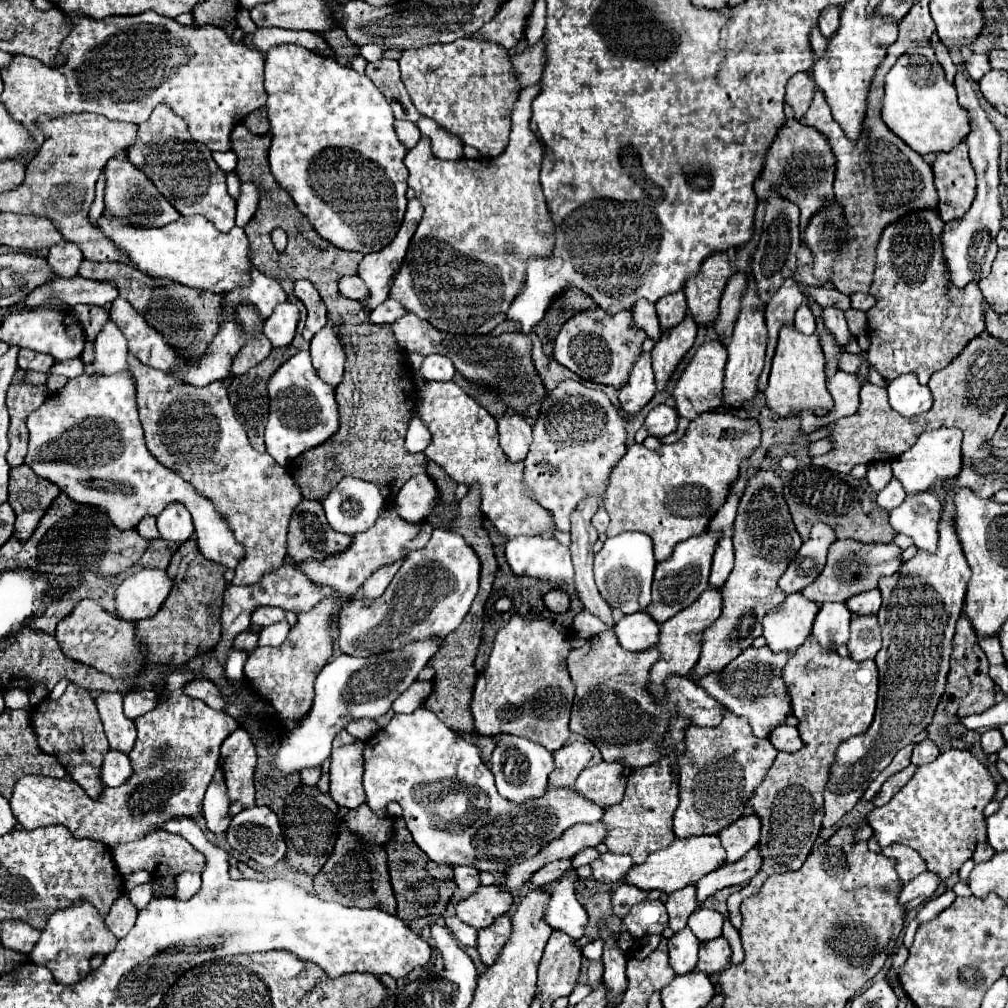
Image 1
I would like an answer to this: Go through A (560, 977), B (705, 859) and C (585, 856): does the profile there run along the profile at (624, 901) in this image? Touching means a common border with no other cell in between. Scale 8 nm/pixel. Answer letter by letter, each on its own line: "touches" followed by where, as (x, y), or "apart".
A: apart
B: touches (633, 886)
C: apart

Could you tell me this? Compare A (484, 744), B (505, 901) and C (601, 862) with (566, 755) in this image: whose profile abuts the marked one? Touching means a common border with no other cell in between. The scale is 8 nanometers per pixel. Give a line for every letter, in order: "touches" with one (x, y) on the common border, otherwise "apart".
A: apart
B: apart
C: apart

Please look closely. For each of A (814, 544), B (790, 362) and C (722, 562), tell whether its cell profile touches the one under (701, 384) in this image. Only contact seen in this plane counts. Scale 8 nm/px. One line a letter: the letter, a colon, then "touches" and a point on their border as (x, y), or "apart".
A: apart
B: apart
C: apart

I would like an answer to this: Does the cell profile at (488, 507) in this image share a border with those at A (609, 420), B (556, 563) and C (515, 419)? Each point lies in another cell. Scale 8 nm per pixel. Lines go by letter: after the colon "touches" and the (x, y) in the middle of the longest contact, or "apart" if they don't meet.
A: touches (536, 498)
B: touches (531, 535)
C: touches (500, 445)

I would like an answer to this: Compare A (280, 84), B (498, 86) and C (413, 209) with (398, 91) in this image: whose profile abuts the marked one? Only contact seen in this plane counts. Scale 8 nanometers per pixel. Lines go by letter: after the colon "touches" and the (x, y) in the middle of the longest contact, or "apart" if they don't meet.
A: touches (382, 94)
B: touches (407, 90)
C: apart

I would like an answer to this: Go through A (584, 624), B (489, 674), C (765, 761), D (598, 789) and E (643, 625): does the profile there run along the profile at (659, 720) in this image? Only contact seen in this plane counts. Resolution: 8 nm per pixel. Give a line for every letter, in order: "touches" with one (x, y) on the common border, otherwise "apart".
A: touches (597, 634)
B: touches (574, 689)
C: touches (710, 726)
D: touches (618, 762)
E: touches (625, 648)

